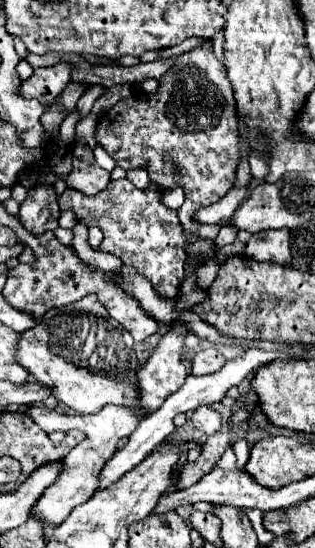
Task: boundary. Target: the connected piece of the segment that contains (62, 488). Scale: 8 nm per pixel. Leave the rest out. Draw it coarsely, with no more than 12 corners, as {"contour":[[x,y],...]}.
{"contour":[[33,405],[45,433],[81,429],[55,483],[31,509],[57,527],[97,491],[101,469],[129,437],[137,409],[89,417]]}

